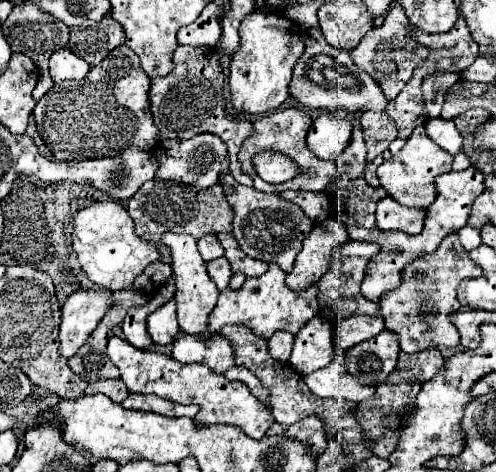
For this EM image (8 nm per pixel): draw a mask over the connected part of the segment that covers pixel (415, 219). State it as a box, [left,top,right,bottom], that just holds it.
[377,196,425,234]

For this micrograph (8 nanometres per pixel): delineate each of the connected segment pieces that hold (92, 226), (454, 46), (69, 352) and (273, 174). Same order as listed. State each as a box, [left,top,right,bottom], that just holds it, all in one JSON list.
[[73,202,161,290],[407,18,477,72],[61,290,113,358],[253,150,303,184]]

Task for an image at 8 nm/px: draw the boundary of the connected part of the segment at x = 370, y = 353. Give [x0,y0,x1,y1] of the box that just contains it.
[345,332,399,386]

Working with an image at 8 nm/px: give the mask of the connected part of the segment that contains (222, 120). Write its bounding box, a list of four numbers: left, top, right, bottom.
[149,46,252,186]

